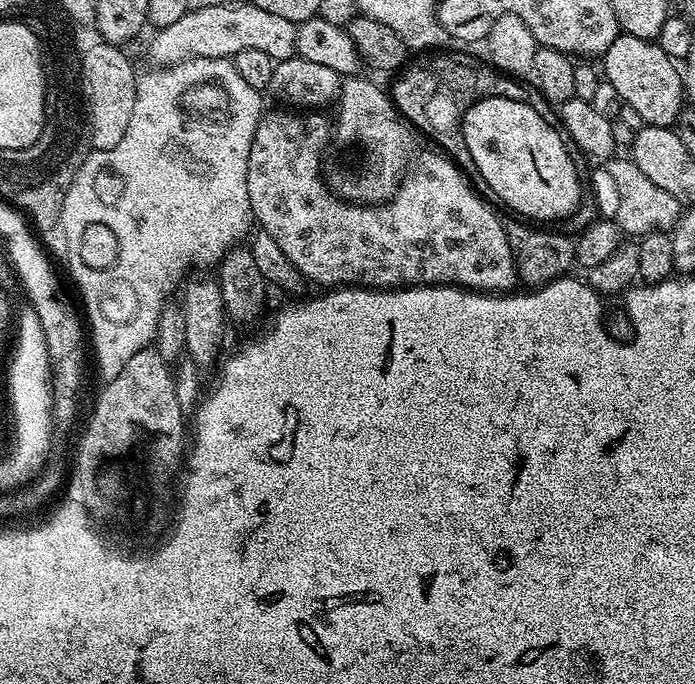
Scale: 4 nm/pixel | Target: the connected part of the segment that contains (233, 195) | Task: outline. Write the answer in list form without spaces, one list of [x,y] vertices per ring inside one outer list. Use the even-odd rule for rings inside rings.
[[[196,56],[193,60],[183,60],[177,64],[169,64],[167,66],[153,67],[153,72],[141,71],[136,78],[136,97],[134,98],[134,114],[130,114],[130,126],[126,126],[126,134],[122,134],[122,142],[118,142],[118,146],[114,146],[109,152],[93,151],[88,154],[81,164],[81,168],[77,172],[77,176],[73,182],[70,183],[69,190],[66,191],[65,202],[62,204],[60,217],[63,218],[64,223],[58,226],[59,230],[66,231],[68,240],[72,240],[72,265],[67,268],[70,276],[76,279],[76,284],[80,287],[80,296],[84,299],[84,308],[88,311],[88,320],[92,323],[92,335],[90,336],[91,347],[100,344],[100,353],[94,356],[95,363],[100,364],[100,368],[105,372],[105,377],[111,378],[119,374],[126,362],[137,354],[143,348],[149,347],[157,339],[157,328],[159,326],[159,316],[162,314],[163,302],[167,301],[172,291],[177,291],[178,285],[185,279],[185,272],[182,270],[188,268],[191,264],[212,264],[212,266],[219,265],[220,260],[223,259],[231,248],[237,247],[241,243],[240,240],[244,235],[249,235],[250,229],[253,227],[254,217],[252,215],[252,207],[250,206],[250,194],[246,190],[246,166],[250,162],[250,146],[254,142],[254,134],[256,127],[262,115],[262,107],[260,108],[261,93],[257,89],[250,86],[250,82],[246,82],[246,78],[242,78],[242,74],[238,74],[235,63],[228,58],[206,58],[205,56]],[[92,224],[108,224],[108,232],[116,232],[116,240],[120,240],[120,244],[112,244],[112,248],[108,248],[108,252],[100,252],[100,244],[80,244],[80,240],[84,240],[84,232],[88,232],[88,228],[92,228]]]

